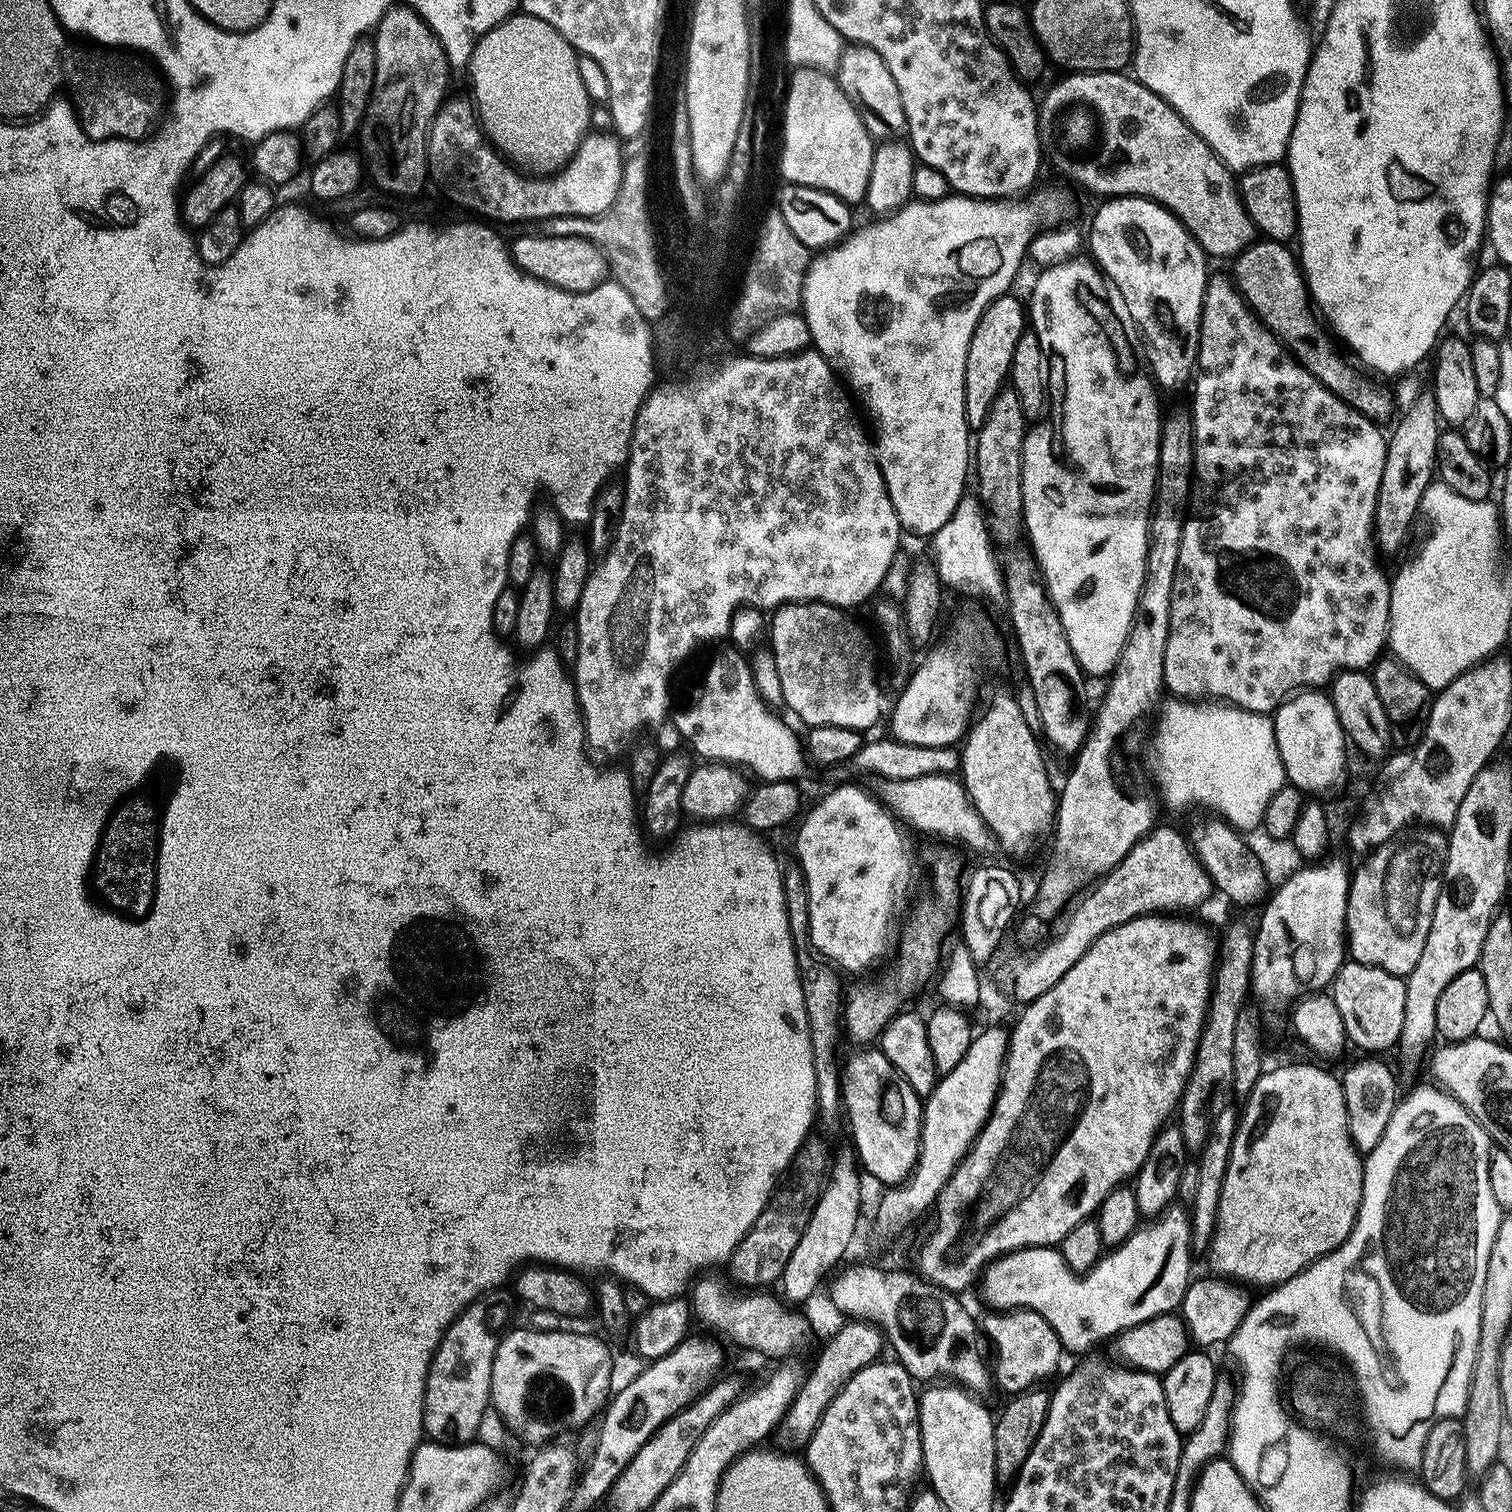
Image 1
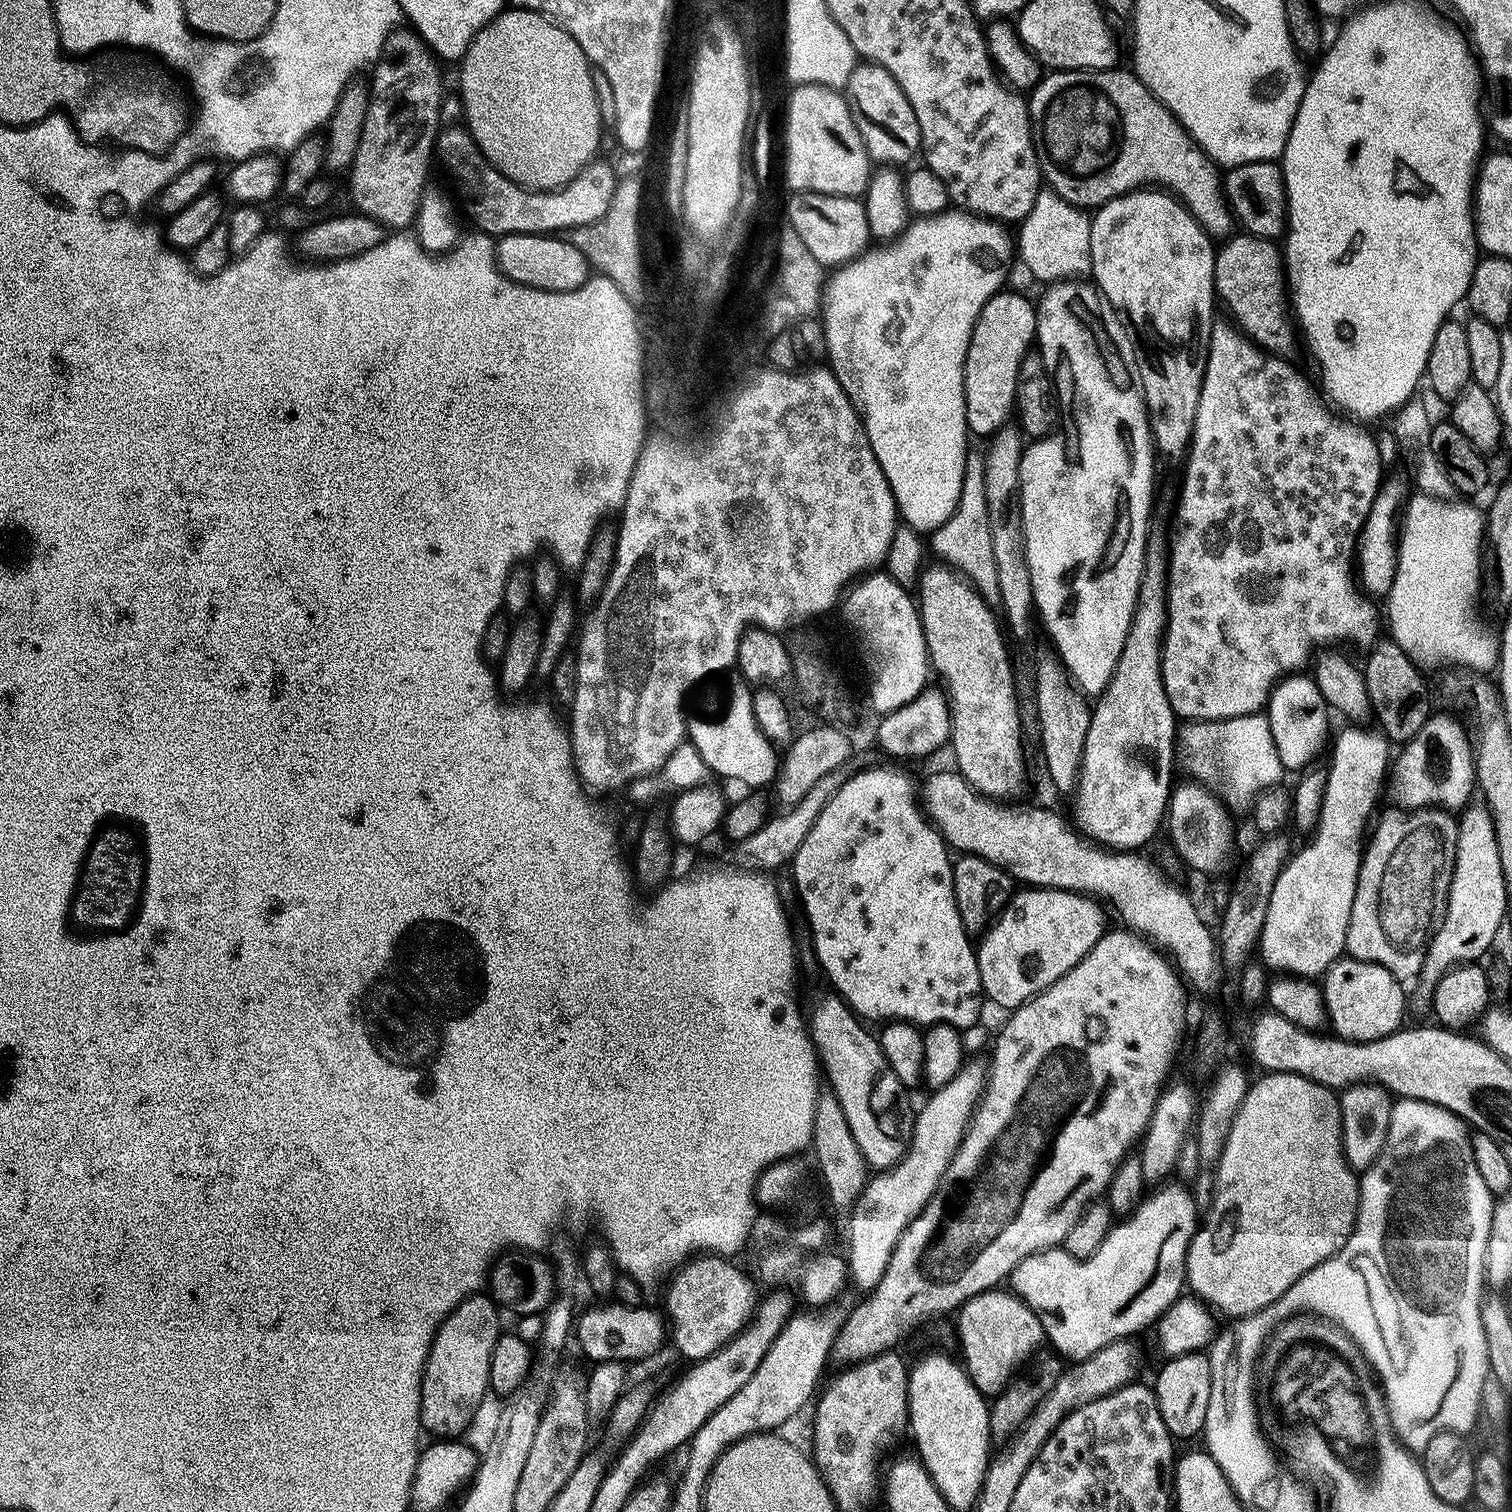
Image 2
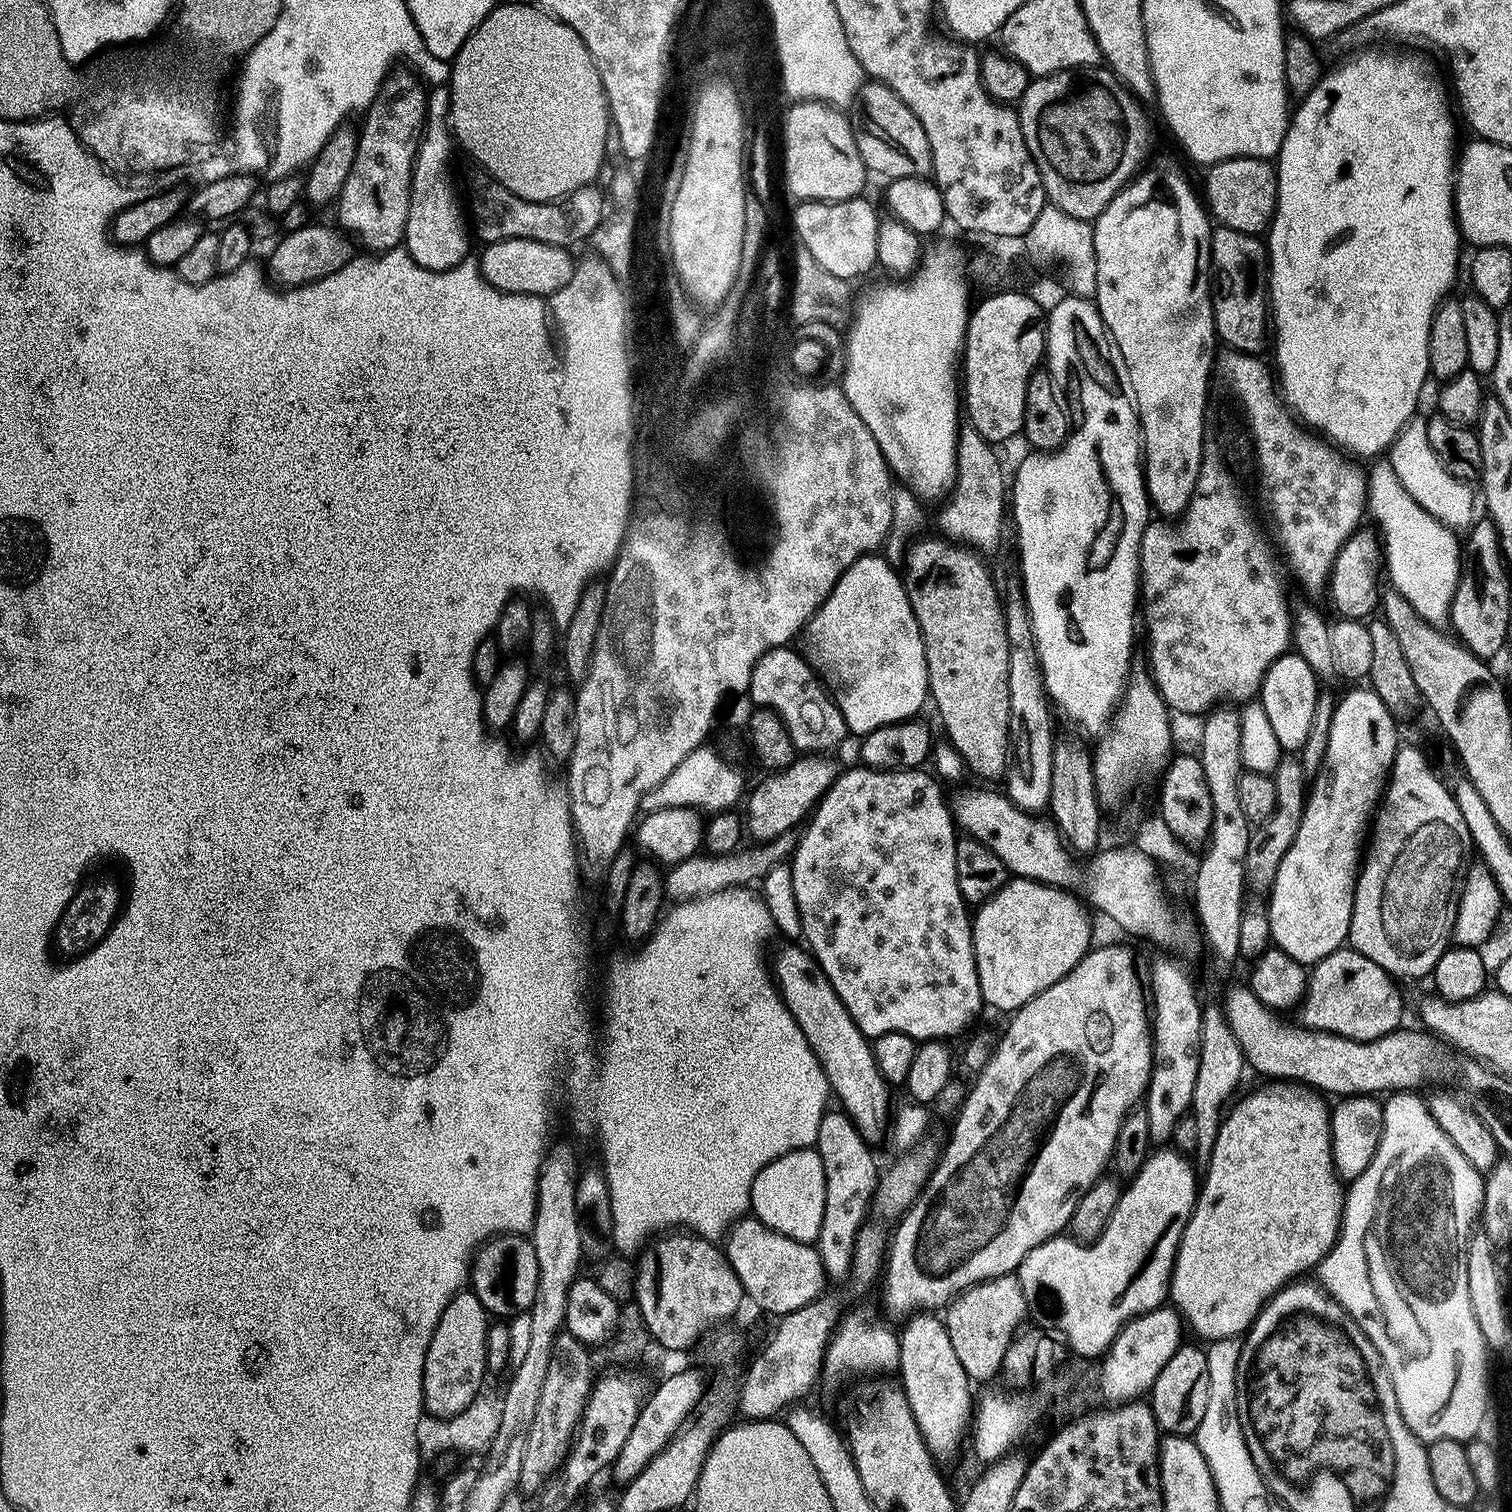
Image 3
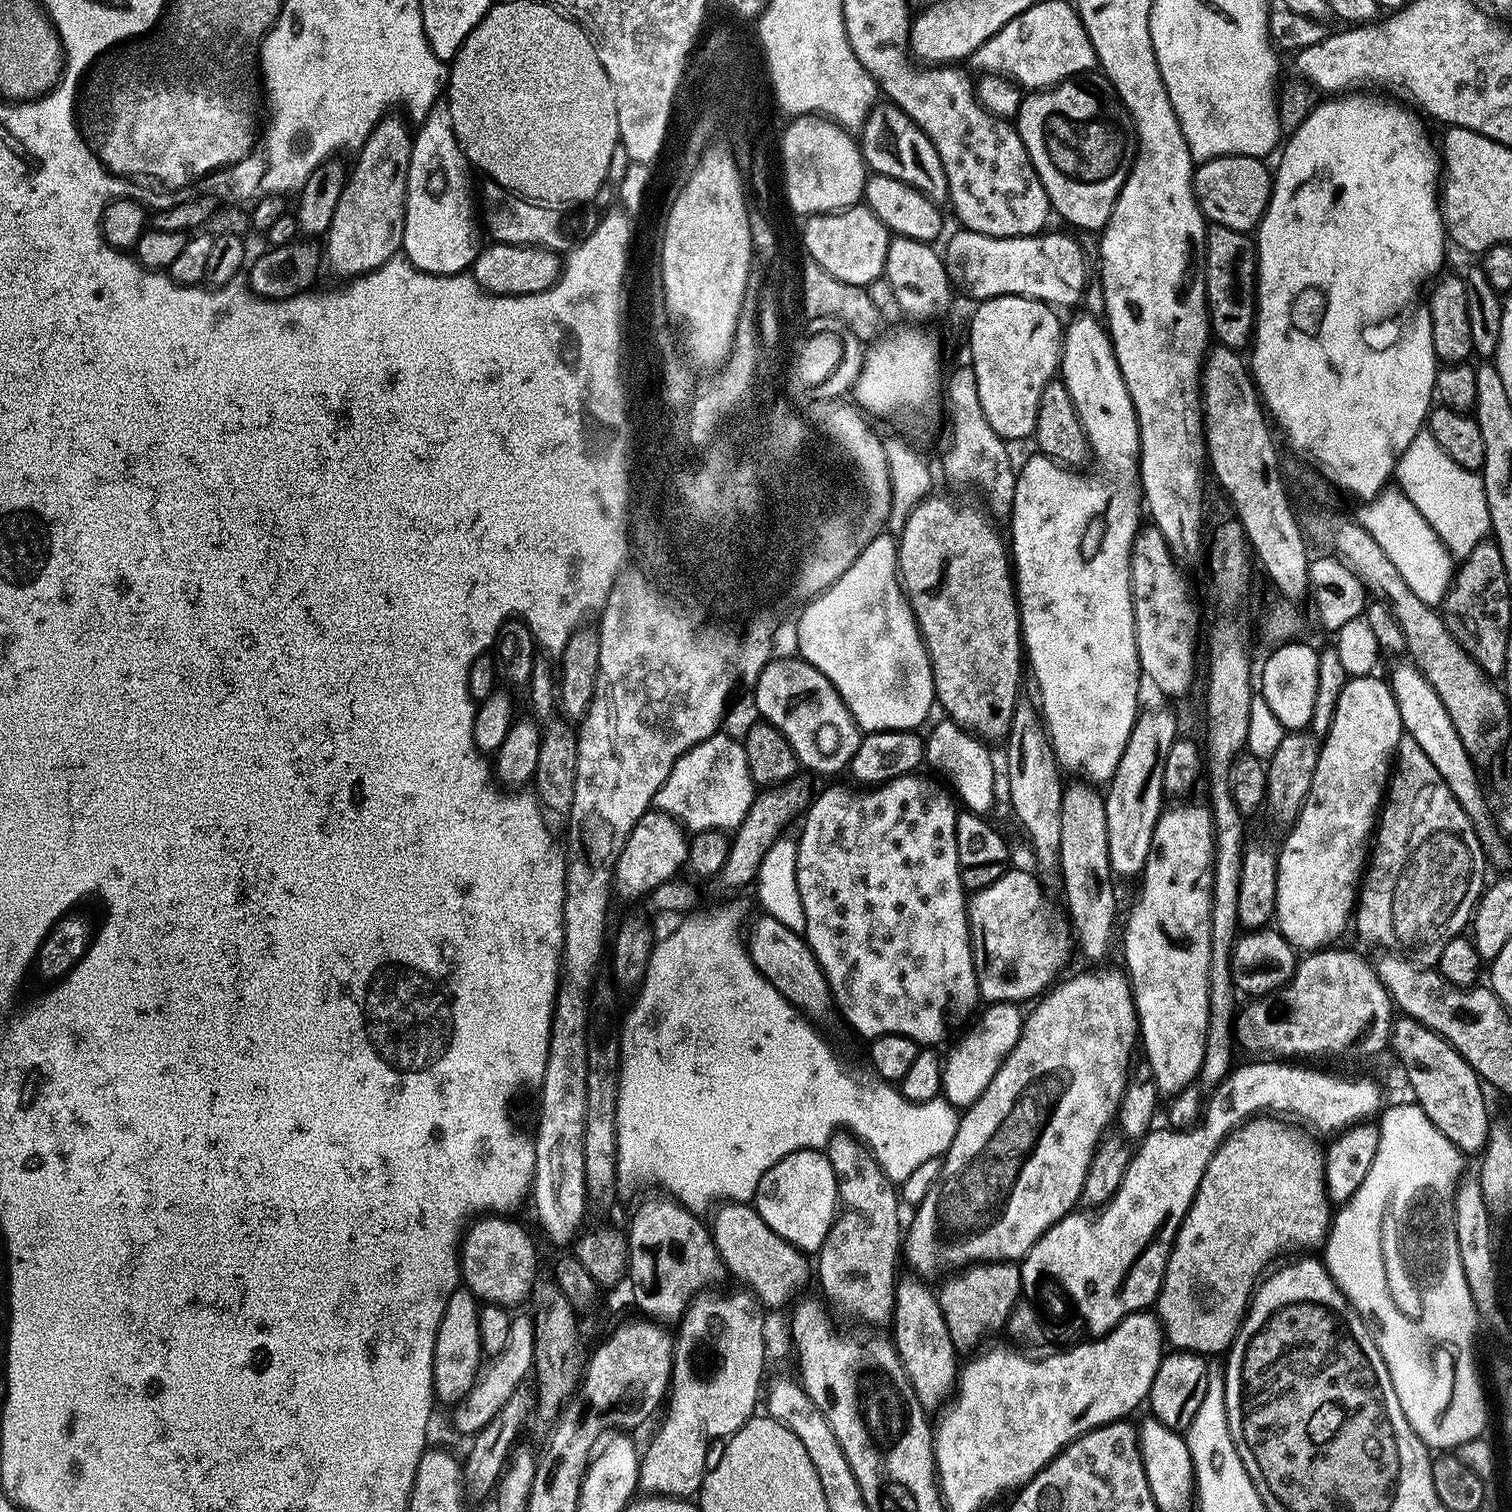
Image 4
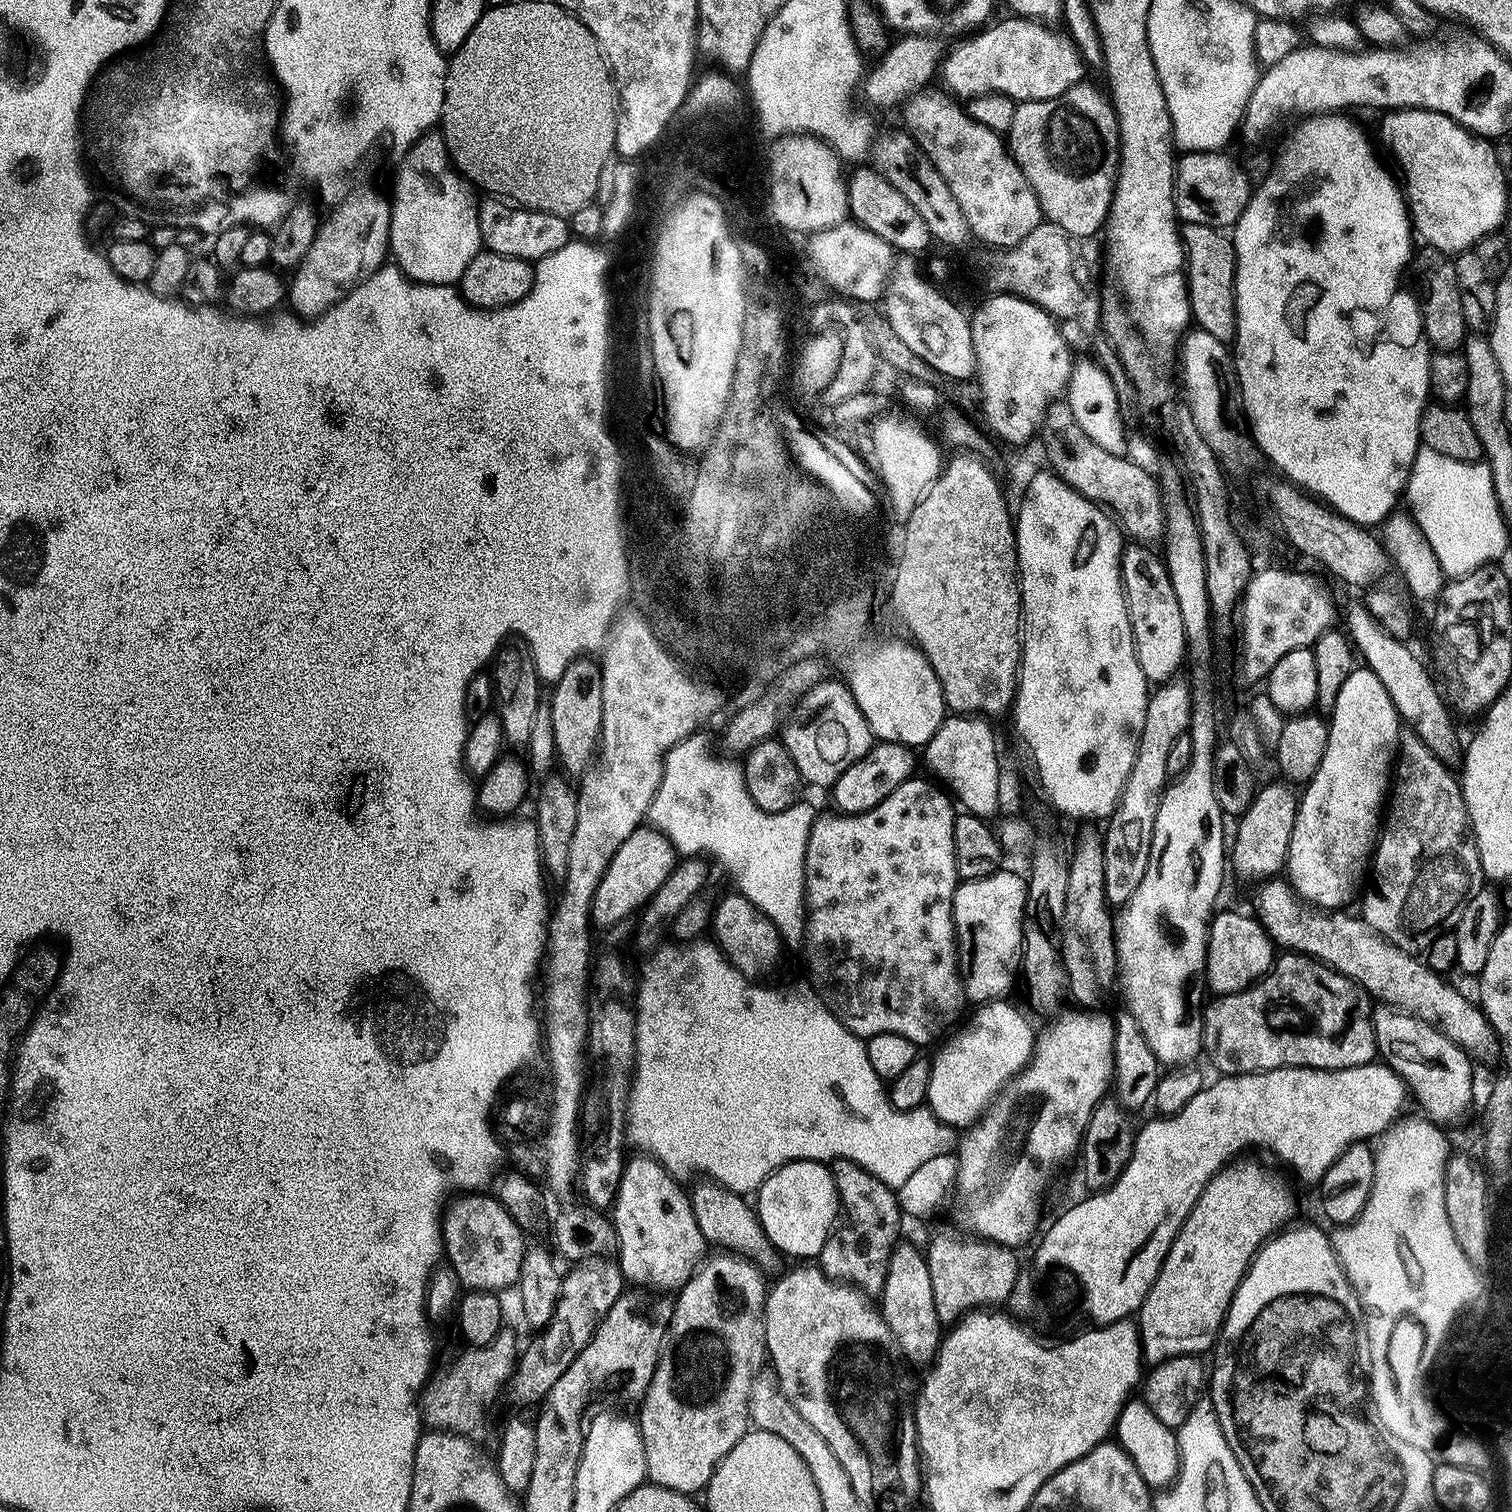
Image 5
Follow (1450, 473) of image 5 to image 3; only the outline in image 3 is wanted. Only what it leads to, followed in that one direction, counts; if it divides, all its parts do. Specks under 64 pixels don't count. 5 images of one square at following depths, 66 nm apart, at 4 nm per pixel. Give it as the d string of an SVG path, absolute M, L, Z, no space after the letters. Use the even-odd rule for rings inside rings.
M1417 414L1401 428L1395 440L1390 445L1390 459L1394 466L1394 474L1398 482L1422 506L1422 510L1429 512L1436 520L1448 525L1453 530L1471 525L1472 517L1472 492L1465 481L1454 478L1442 466L1440 459L1434 454L1434 450L1428 441L1428 426L1423 415Z

